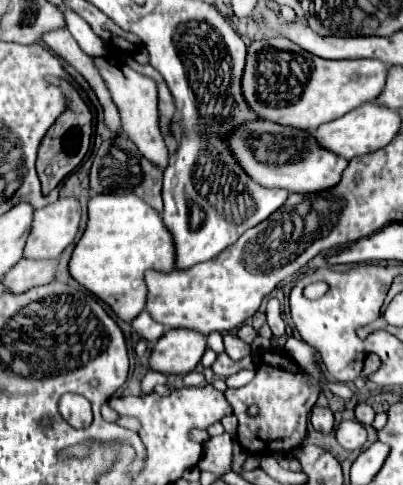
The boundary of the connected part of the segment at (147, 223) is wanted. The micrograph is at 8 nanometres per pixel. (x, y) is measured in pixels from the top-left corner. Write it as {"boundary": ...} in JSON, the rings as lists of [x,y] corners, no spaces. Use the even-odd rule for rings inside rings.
{"boundary":[[[96,194],[88,202],[88,224],[76,244],[70,260],[70,274],[92,294],[104,300],[124,322],[132,322],[146,308],[148,288],[144,284],[146,270],[164,270],[170,272],[176,268],[176,246],[170,230],[166,228],[160,212],[156,212],[140,196],[128,194]]]}

